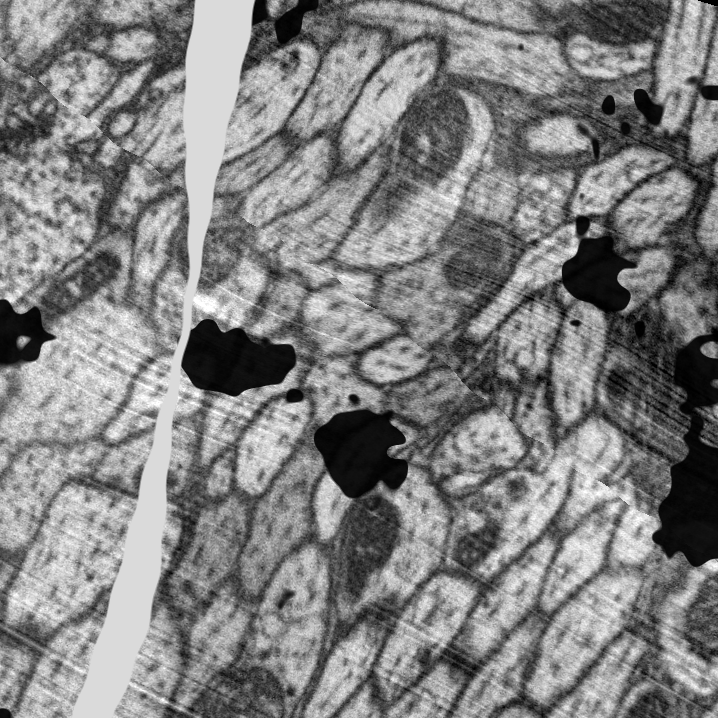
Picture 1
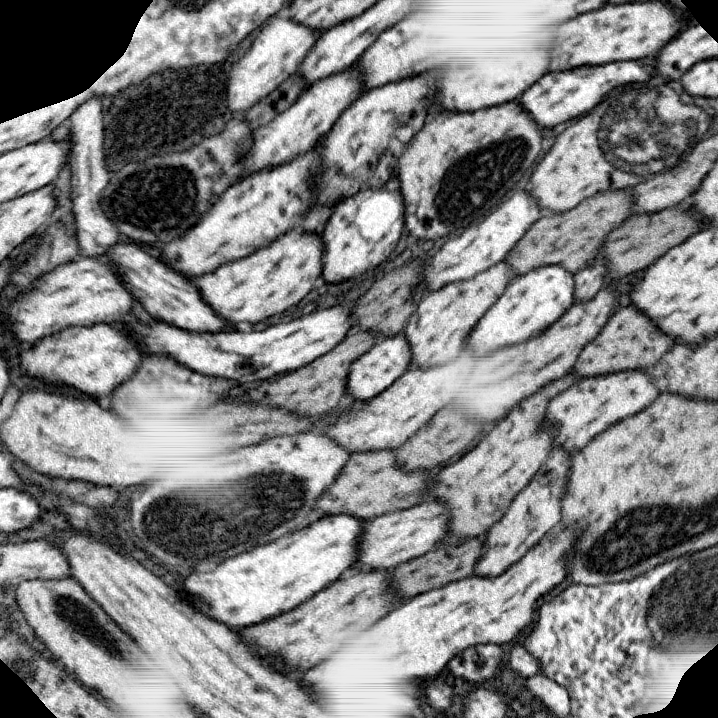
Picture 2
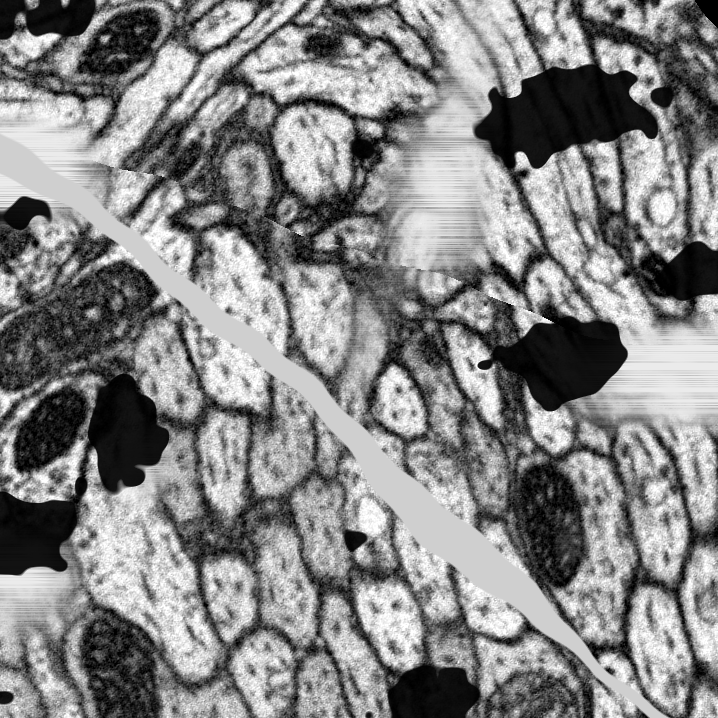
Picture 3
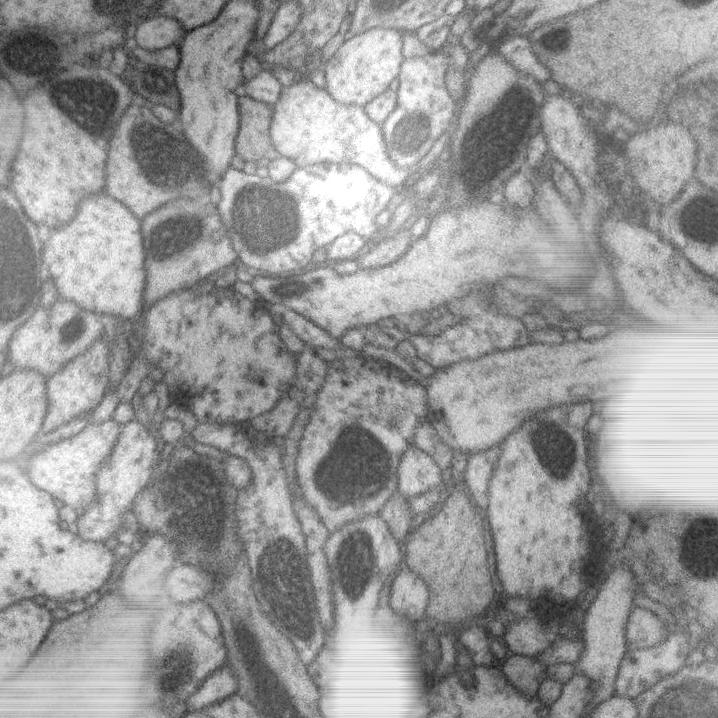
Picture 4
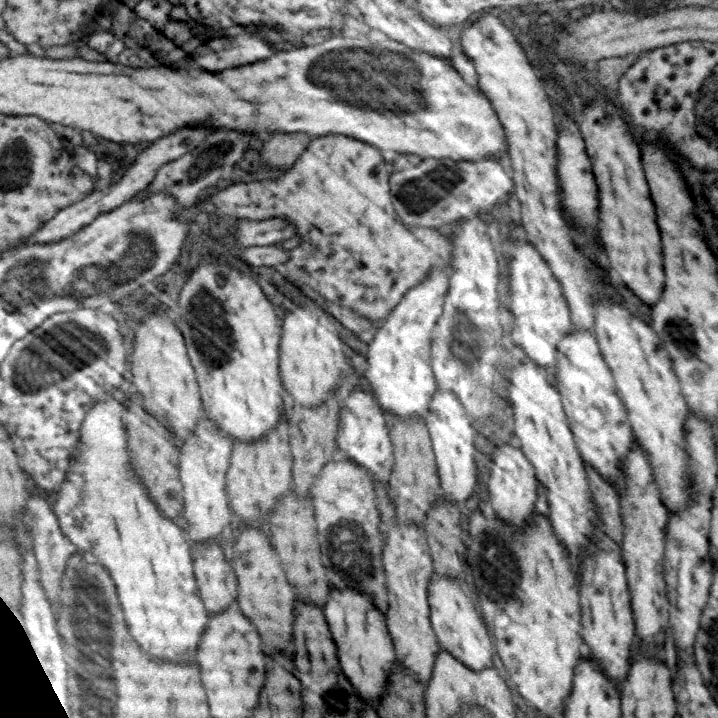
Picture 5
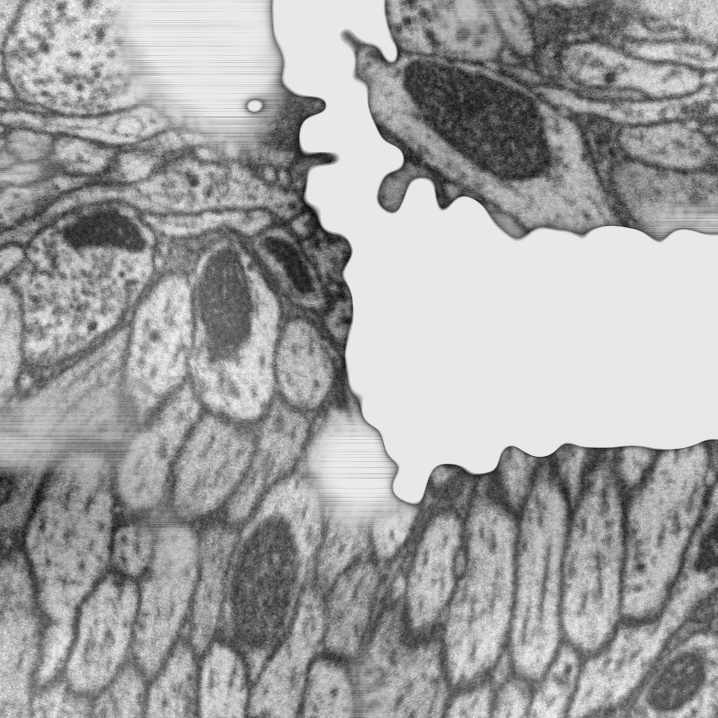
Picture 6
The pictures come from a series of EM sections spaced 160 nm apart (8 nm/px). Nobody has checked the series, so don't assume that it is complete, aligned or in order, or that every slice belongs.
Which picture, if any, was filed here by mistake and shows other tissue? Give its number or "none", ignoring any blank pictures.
4

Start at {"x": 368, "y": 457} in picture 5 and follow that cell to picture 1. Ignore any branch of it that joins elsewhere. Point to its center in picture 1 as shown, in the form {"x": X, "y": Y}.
{"x": 397, "y": 362}

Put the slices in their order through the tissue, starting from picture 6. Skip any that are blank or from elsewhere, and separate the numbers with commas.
6, 5, 3, 2, 1

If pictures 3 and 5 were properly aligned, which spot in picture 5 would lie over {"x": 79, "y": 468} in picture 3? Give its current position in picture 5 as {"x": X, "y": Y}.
{"x": 70, "y": 398}

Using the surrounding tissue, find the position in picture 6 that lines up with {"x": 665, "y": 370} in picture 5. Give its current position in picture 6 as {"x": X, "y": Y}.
{"x": 624, "y": 487}

